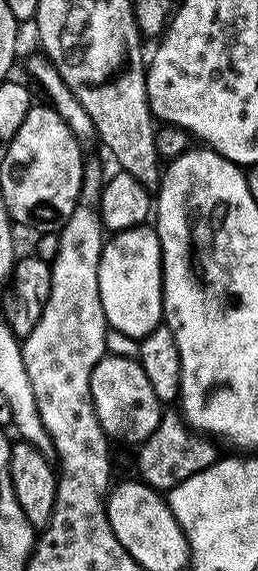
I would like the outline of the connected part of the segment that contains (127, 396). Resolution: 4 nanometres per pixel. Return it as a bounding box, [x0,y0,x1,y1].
[90,353,162,444]

